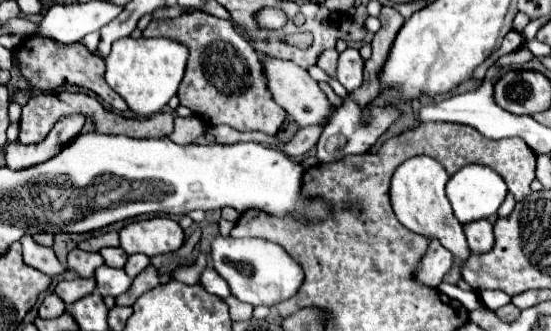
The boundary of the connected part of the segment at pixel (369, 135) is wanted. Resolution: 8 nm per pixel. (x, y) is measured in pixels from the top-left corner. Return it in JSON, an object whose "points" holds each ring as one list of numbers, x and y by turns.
{"points":[[317,65,311,66,308,69,310,76,316,81,325,81,331,85,335,93,343,98,343,105,333,113,333,117,329,119,329,123,325,125,321,137,319,137,319,143,317,143,317,159,319,163,331,163,331,161,337,161,345,155,353,155,353,153,365,153,369,151,369,147,375,145,375,141,379,139,379,135,393,123,397,121,397,117,401,115,401,111,397,107,371,107,371,119,369,121,361,121,361,105,353,103,351,99,346,98,346,90,339,83,337,79,330,78,321,68]]}

